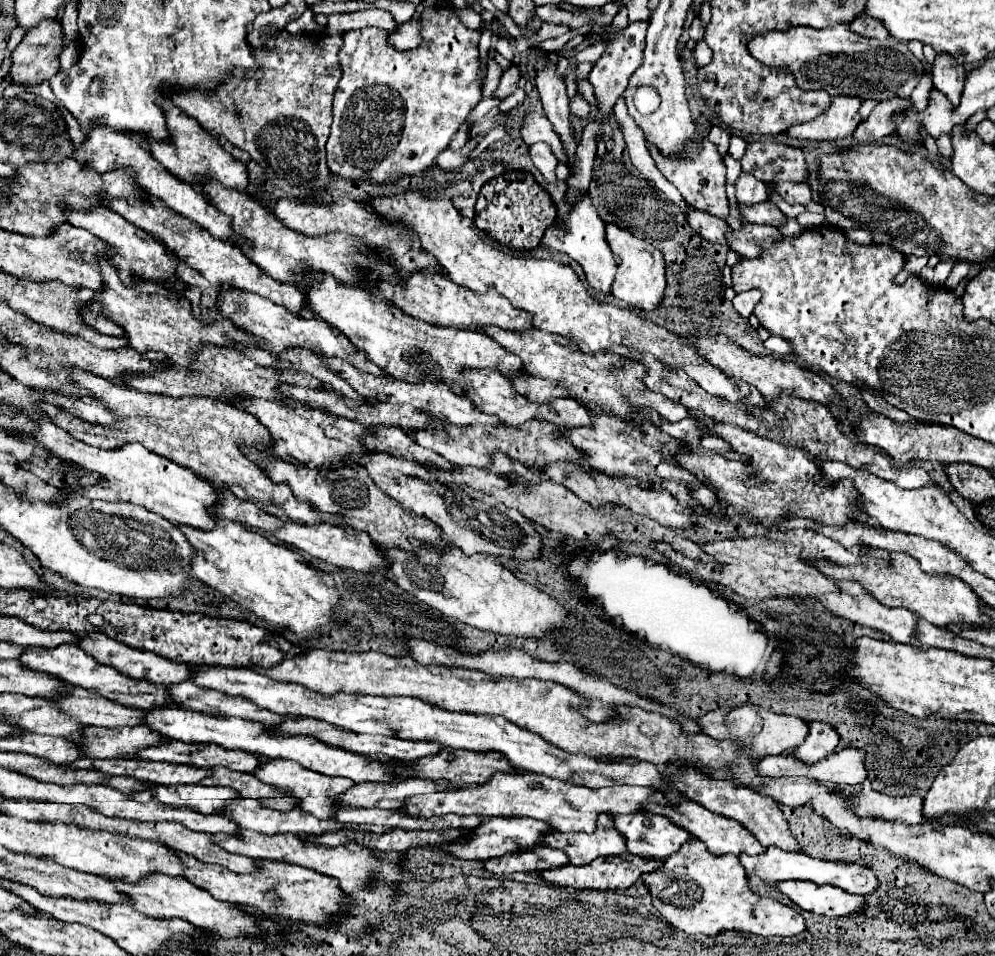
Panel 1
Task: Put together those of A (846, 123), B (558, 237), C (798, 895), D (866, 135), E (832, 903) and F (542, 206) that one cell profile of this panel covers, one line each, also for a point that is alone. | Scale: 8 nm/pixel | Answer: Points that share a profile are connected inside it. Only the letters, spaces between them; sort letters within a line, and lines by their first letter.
A
B
C E
D
F

